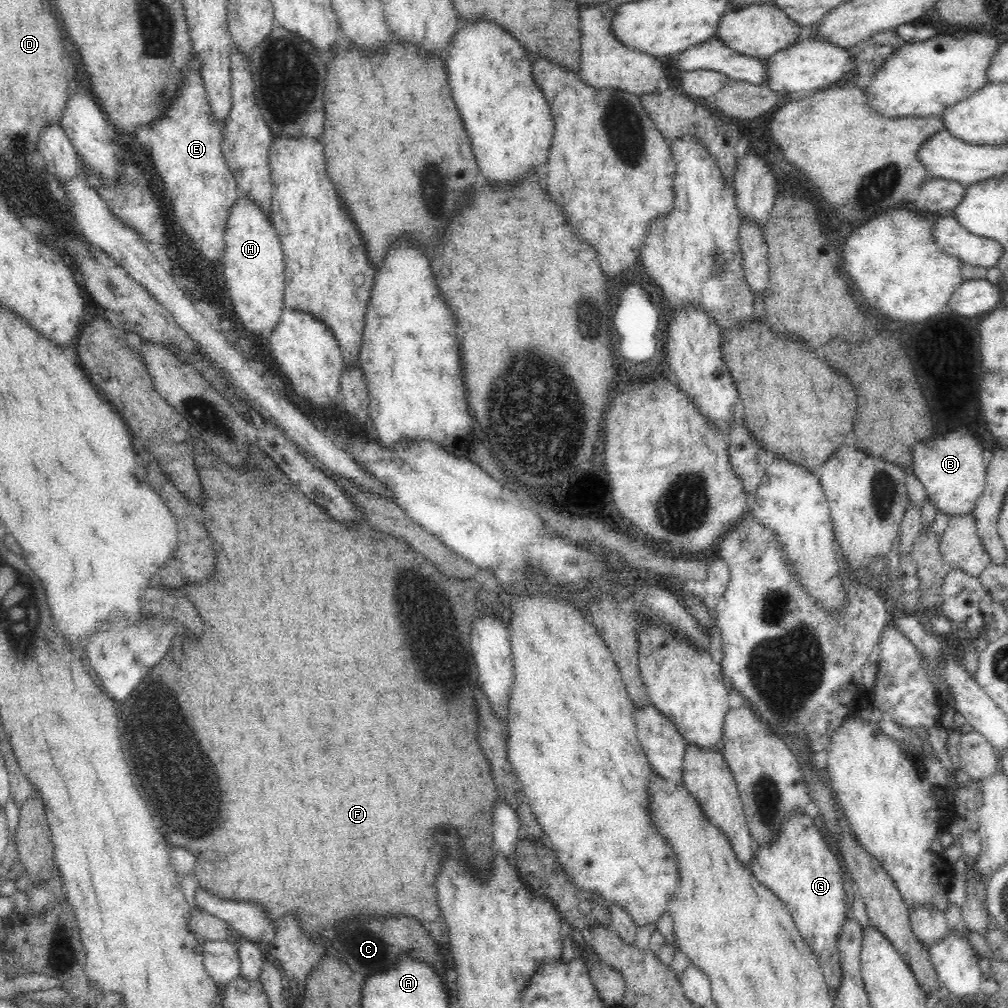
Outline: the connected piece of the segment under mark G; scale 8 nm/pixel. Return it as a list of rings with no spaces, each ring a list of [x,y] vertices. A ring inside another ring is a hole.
[[[792,813],[782,823],[775,841],[756,848],[749,869],[756,880],[772,891],[790,912],[798,933],[814,951],[827,985],[837,990],[842,980],[838,936],[848,920],[848,900],[842,887],[842,870],[814,825],[812,813]]]

